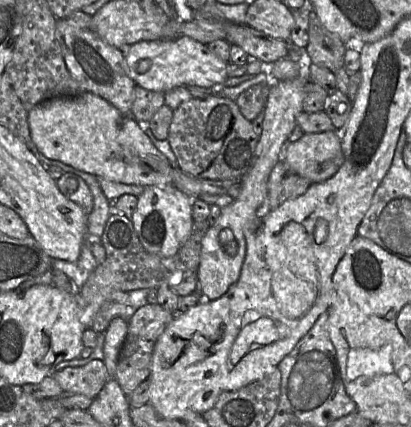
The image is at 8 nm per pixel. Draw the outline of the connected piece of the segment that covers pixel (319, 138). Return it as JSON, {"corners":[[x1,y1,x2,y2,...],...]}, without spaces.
{"corners":[[340,132,305,133,295,142,288,142,282,160,291,172,319,183,334,176,344,162]]}

